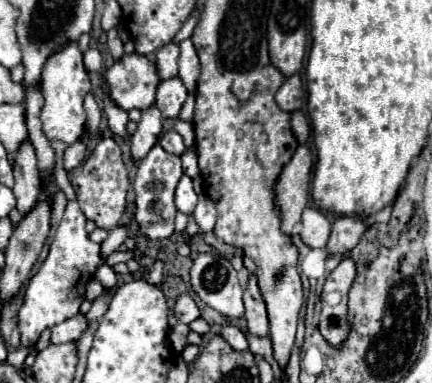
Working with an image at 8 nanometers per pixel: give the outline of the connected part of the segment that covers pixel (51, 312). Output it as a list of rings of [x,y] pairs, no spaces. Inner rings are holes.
[[[68,201],[56,237],[50,245],[50,253],[42,263],[40,271],[30,279],[30,285],[24,295],[24,305],[18,313],[18,329],[22,335],[22,345],[30,345],[38,341],[44,329],[74,317],[78,313],[80,303],[84,301],[86,285],[92,279],[96,267],[104,265],[104,259],[100,257],[100,245],[88,239],[84,227],[86,227],[86,217],[80,211],[78,203]]]

